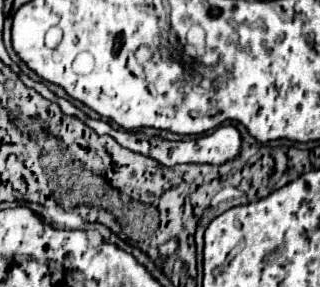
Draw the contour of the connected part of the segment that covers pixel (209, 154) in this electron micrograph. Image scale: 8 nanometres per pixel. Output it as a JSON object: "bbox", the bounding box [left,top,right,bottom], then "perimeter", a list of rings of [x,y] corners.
{"bbox":[39,84,241,166],"perimeter":[[[39,84],[39,92],[43,92],[45,98],[49,98],[51,102],[57,102],[63,110],[63,114],[69,114],[69,116],[75,116],[79,118],[81,122],[85,122],[89,128],[93,128],[97,134],[109,134],[111,138],[117,140],[117,144],[121,144],[123,148],[129,148],[133,152],[139,152],[139,154],[145,154],[145,156],[151,156],[155,158],[157,162],[161,162],[163,166],[175,166],[175,164],[185,164],[185,162],[193,162],[193,164],[211,164],[211,166],[221,166],[229,160],[235,160],[239,154],[241,154],[241,134],[237,128],[233,126],[221,126],[217,128],[213,134],[207,134],[207,136],[201,136],[201,138],[193,138],[193,140],[179,140],[179,142],[167,142],[159,136],[149,136],[145,132],[127,132],[127,130],[113,130],[107,122],[103,120],[91,120],[87,118],[79,108],[75,108],[71,102],[67,102],[65,98],[57,98],[53,92],[45,90],[41,84]]]}

